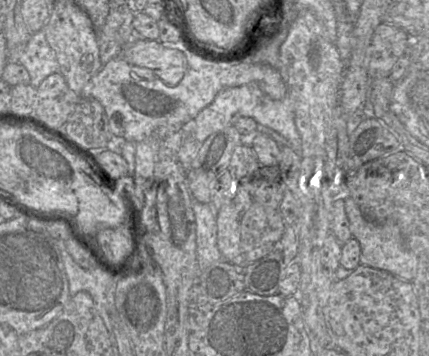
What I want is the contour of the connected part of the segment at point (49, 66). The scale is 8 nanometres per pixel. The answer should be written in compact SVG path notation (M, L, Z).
M43 30L33 33L18 59L29 73L29 85L38 88L50 75L59 72L59 64L46 41Z

